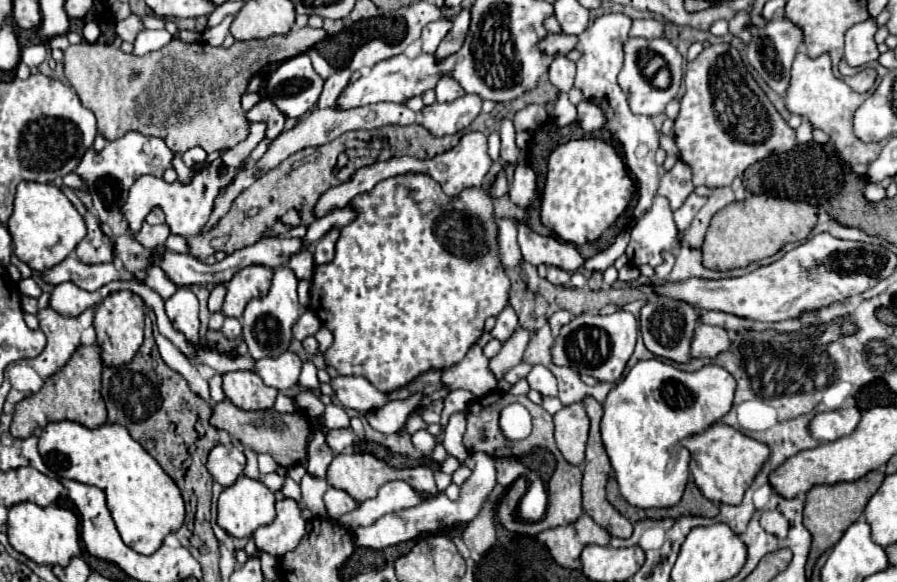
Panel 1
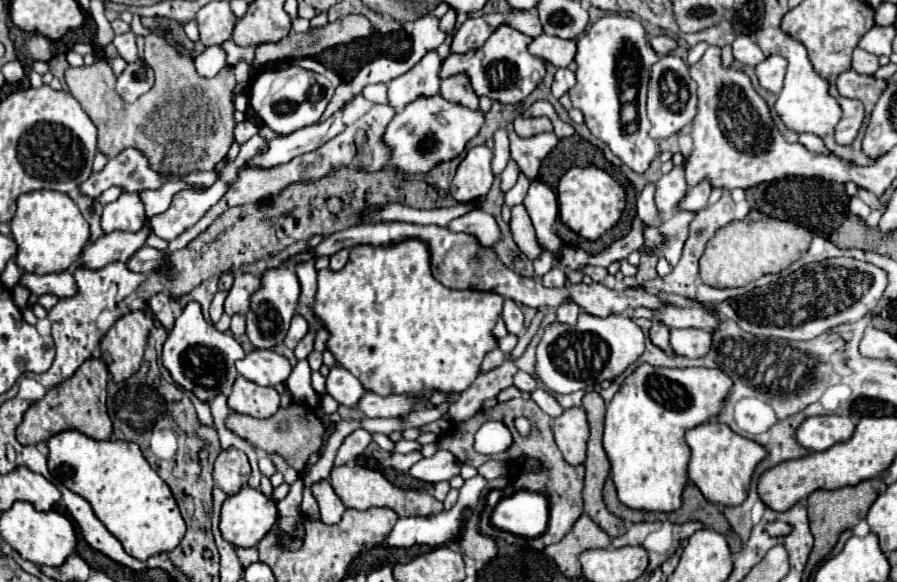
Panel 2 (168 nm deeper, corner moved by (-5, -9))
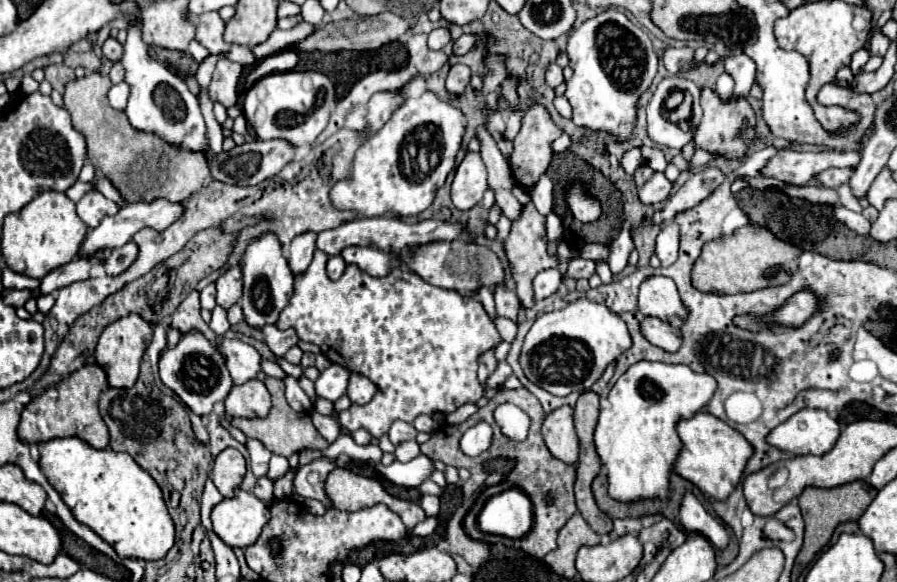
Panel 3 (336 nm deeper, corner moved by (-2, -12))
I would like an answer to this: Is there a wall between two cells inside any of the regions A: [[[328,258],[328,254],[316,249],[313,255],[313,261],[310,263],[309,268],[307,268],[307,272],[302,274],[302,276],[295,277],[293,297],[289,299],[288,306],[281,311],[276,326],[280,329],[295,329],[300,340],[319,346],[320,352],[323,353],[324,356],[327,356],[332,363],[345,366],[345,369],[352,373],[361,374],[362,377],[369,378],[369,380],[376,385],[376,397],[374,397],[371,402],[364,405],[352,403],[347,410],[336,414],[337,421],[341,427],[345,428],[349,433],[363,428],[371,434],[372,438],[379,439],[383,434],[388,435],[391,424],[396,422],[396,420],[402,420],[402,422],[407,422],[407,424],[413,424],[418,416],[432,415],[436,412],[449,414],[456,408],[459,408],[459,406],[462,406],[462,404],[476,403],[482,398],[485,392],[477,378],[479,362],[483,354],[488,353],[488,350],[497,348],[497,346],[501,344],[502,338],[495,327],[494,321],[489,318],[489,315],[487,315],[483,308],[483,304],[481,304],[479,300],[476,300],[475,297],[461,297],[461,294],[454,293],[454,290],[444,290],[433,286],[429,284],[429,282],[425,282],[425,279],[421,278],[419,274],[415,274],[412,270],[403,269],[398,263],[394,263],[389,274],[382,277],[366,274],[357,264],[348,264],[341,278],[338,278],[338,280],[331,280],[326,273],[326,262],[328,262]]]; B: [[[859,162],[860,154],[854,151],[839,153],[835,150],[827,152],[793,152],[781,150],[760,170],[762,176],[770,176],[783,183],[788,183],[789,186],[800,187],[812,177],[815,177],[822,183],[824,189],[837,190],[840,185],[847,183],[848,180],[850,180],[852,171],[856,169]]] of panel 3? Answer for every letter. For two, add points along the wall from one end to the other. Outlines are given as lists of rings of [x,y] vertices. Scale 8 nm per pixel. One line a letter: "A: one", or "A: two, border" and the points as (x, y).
A: one
B: two, border (852, 170), (850, 168), (828, 168), (818, 173), (815, 177)

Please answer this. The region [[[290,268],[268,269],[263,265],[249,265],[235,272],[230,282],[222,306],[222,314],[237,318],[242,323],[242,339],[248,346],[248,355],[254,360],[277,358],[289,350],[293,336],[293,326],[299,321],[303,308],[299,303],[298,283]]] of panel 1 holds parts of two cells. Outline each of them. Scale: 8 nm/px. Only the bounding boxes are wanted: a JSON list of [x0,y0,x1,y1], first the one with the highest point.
[[222,265,274,319],[241,268,303,360]]

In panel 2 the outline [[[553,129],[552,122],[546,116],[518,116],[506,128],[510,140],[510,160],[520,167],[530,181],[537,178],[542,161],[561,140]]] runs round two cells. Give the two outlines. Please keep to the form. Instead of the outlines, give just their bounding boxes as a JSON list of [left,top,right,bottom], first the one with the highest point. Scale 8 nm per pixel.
[[511,116,554,138],[506,124,561,181]]

